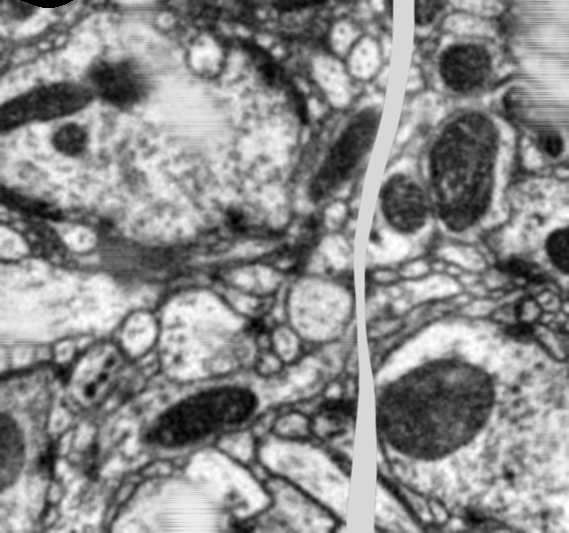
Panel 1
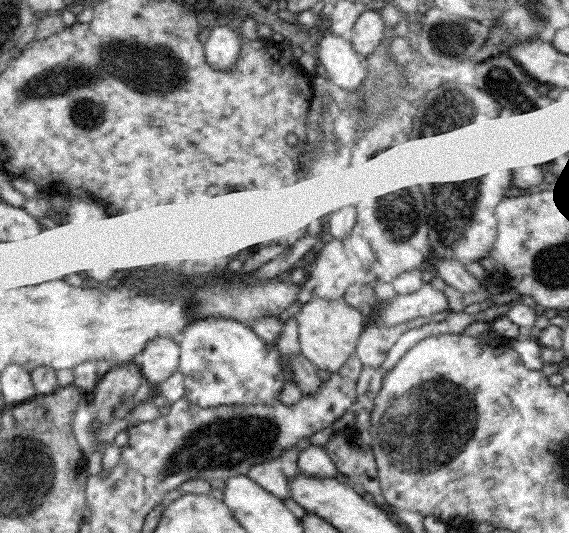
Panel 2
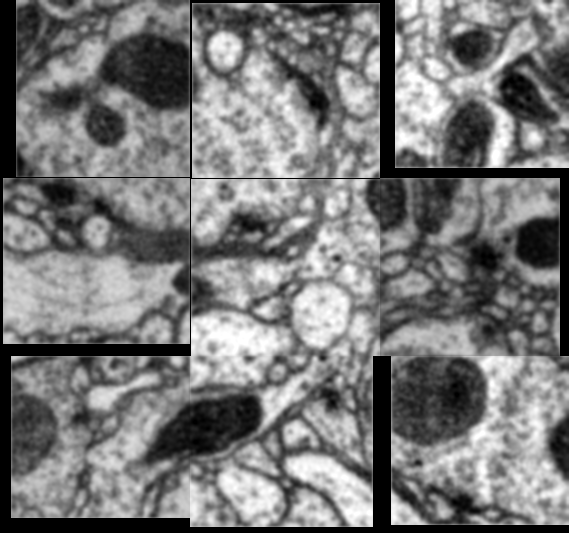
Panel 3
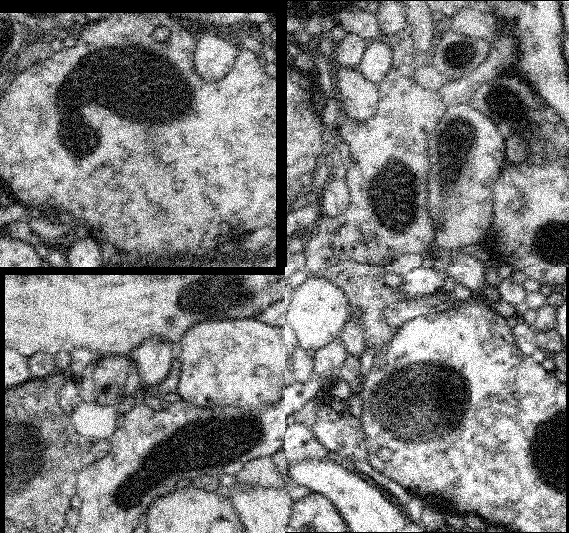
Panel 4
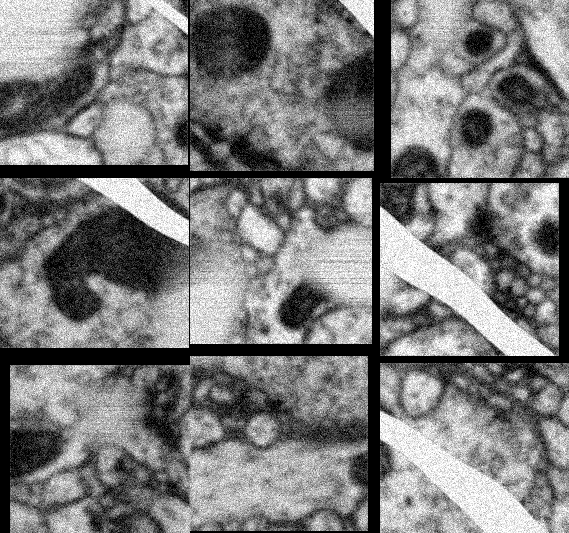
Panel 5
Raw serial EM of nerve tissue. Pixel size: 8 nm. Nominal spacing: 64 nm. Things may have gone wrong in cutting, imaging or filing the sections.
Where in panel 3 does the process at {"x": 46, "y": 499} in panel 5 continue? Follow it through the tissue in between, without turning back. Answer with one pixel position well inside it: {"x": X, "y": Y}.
{"x": 254, "y": 456}

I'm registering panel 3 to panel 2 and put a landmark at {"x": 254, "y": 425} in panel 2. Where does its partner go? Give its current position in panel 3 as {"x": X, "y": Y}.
{"x": 242, "y": 403}

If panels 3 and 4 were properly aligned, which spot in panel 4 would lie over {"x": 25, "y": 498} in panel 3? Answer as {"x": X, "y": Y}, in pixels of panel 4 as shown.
{"x": 19, "y": 522}

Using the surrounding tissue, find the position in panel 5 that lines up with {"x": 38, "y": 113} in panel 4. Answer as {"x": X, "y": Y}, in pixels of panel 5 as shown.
{"x": 37, "y": 280}

